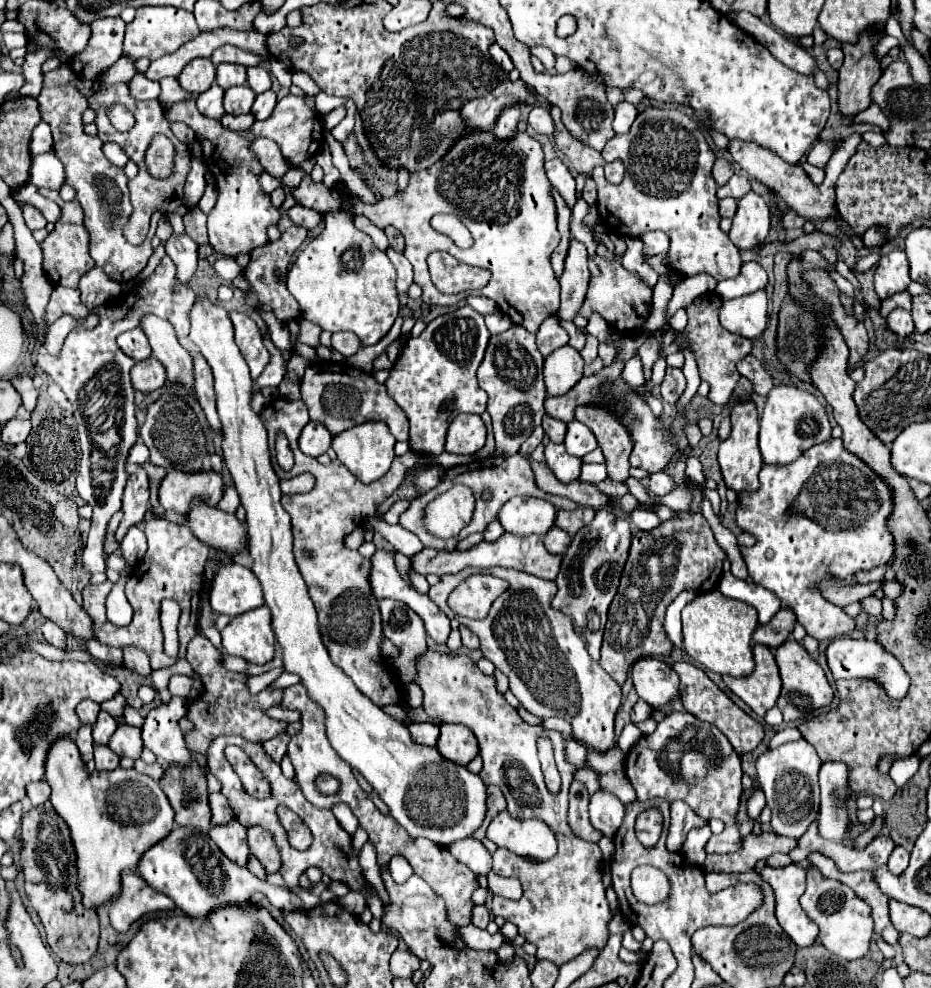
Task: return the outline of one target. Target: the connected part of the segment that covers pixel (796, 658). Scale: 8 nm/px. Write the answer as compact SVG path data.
M793 637L789 641L785 641L785 645L781 645L775 651L775 659L777 659L779 671L781 671L781 679L783 679L783 691L781 691L781 697L777 701L777 707L781 709L785 723L795 723L795 721L807 717L809 713L813 713L821 707L827 707L831 703L833 689L827 683L823 669Z

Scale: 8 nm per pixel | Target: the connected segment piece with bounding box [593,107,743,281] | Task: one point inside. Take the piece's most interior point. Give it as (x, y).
(668, 186)

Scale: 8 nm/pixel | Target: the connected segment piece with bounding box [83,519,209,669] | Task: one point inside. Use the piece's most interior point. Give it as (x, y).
(174, 565)

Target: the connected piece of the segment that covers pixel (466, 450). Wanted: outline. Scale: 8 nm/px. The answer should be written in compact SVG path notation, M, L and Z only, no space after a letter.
M467 415L453 419L453 425L449 425L445 451L457 453L457 455L471 455L477 453L485 445L485 425L479 415Z

